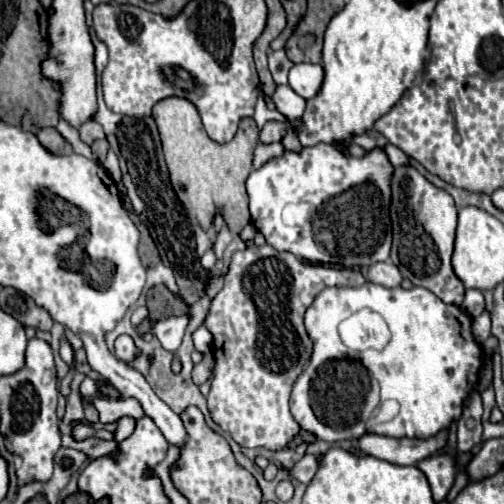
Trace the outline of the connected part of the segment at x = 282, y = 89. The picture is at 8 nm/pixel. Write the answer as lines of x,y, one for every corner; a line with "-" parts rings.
278,86
276,88
274,104
276,104
276,110
282,112
288,120
302,118
304,108
306,108
306,100
302,96
298,96
290,86

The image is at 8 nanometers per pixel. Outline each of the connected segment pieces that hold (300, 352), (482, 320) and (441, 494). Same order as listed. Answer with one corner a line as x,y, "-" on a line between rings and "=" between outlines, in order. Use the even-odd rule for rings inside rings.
268,244
232,254
224,286
210,302
204,326
214,336
212,354
216,360
208,410
212,420
240,446
276,452
300,434
288,400
296,378
312,356
302,316
326,286
362,286
364,282
360,272
302,262
=
484,310
474,322
472,322
472,334
478,342
484,342
490,336
490,312
=
430,456
416,464
418,470
424,472
434,502
442,502
448,494
448,490
454,484
454,458
452,456

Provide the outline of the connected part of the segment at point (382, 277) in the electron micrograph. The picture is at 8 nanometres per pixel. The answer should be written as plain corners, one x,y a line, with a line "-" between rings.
376,262
376,264
372,264
366,278
370,282
374,282
374,284
384,286
384,288
396,288
402,282
400,270
392,262

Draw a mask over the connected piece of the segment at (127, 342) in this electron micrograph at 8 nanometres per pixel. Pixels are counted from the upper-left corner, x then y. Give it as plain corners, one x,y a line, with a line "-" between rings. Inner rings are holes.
120,334
114,342
114,356
124,364
130,364
138,356
138,348
128,334

